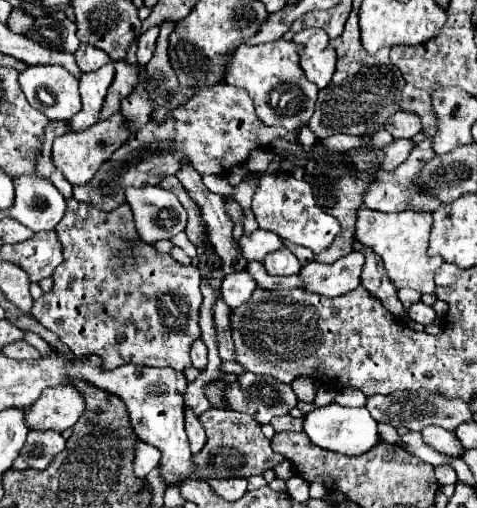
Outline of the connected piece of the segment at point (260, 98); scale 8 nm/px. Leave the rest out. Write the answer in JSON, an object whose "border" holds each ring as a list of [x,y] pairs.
{"border":[[[277,40],[269,44],[241,44],[235,50],[233,62],[227,66],[227,84],[243,86],[255,102],[255,112],[259,120],[267,126],[281,126],[287,132],[295,132],[299,126],[309,124],[319,88],[303,76],[299,64],[299,52],[303,46],[287,40]]]}

